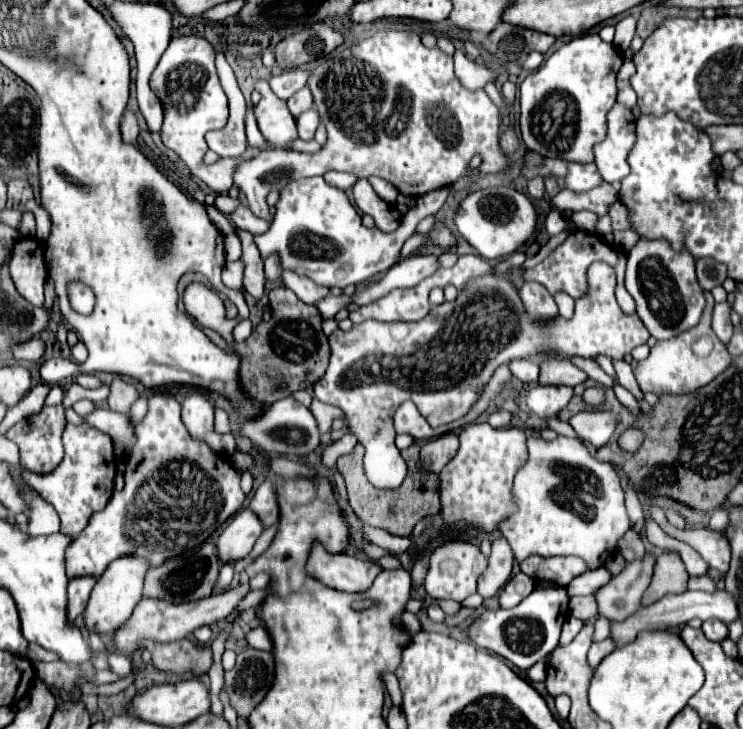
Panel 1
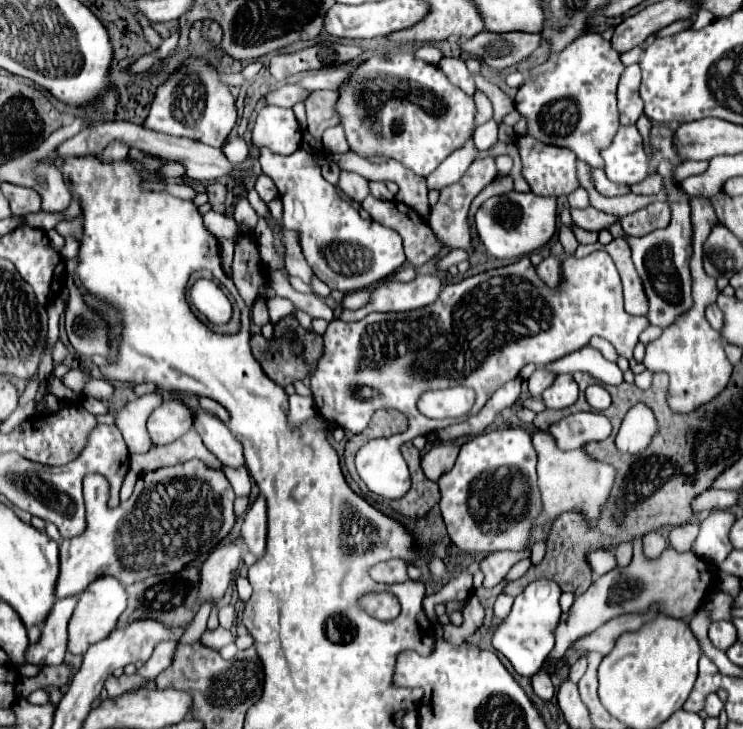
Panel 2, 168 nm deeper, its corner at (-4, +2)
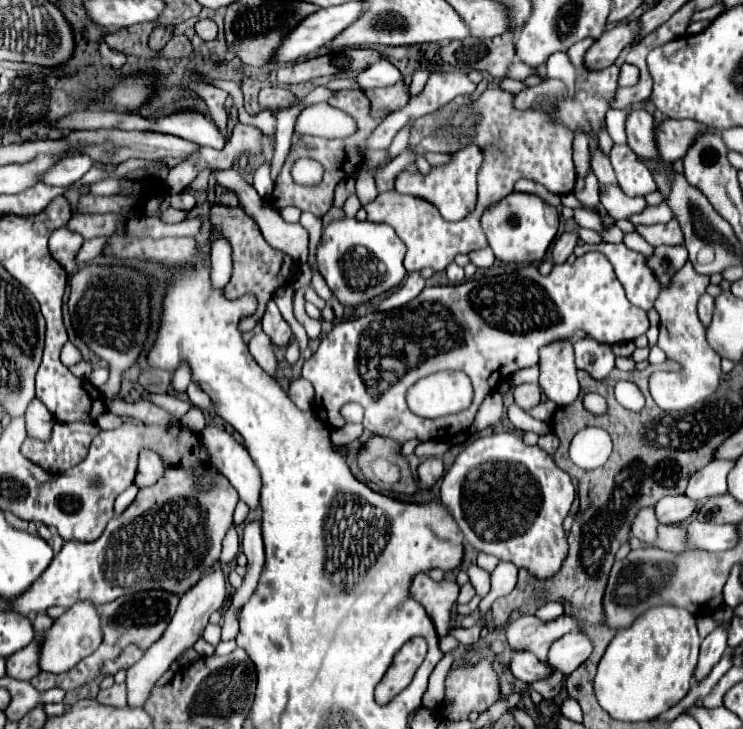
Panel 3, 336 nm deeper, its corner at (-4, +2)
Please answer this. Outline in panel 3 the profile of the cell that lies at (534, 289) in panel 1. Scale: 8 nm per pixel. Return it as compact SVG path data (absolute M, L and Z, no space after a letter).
M575 229L565 231L565 233L555 241L555 245L553 245L553 249L551 249L551 259L553 259L553 263L555 263L555 265L565 263L567 257L573 253L577 241L579 241L579 235L577 235Z

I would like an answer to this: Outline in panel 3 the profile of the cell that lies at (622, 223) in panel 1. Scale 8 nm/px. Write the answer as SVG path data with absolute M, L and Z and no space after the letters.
M671 219L667 225L639 225L637 233L645 237L645 241L653 247L657 245L681 245L683 243L683 233L679 229L679 223Z

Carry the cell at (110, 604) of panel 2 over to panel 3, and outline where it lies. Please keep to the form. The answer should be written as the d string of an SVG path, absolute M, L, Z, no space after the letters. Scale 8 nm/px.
M77 603L71 609L67 609L55 623L43 633L41 649L39 649L39 669L45 673L65 673L71 667L75 667L81 659L91 655L101 643L101 631L99 631L99 617L97 617L97 605L93 603Z

